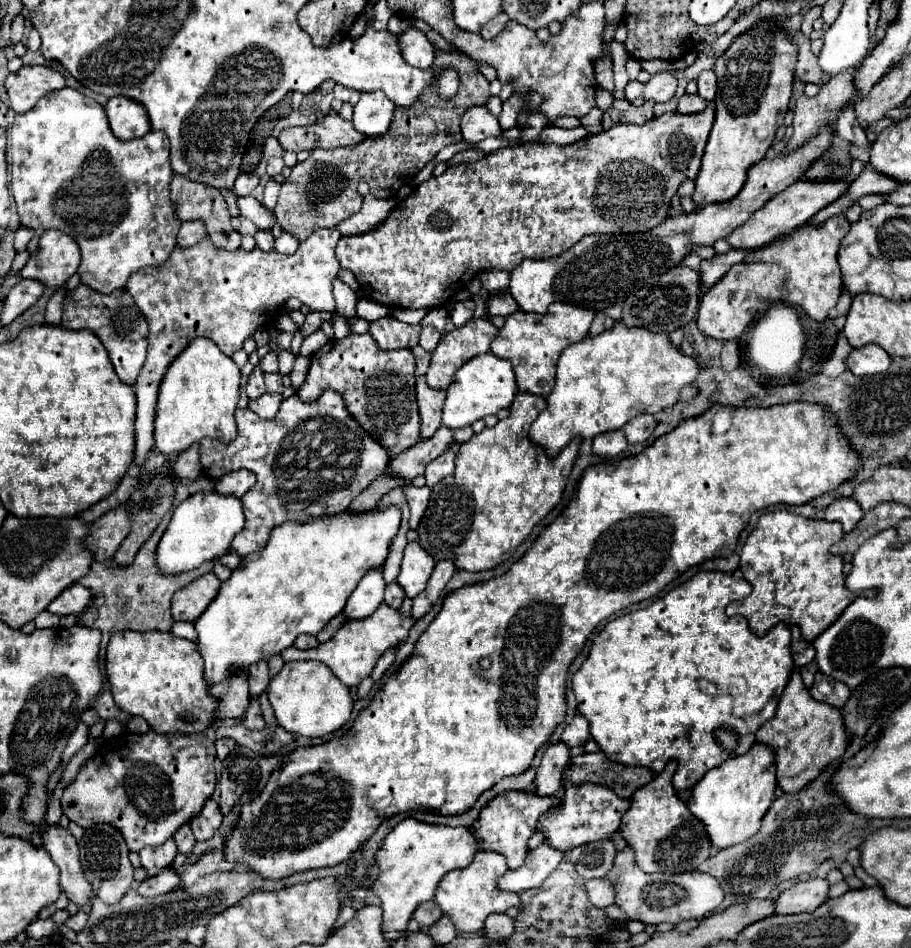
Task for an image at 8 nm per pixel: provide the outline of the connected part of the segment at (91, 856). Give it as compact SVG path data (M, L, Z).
M95 824L93 828L87 828L83 838L79 840L81 848L81 866L85 870L87 880L91 882L95 894L105 904L119 902L127 890L133 886L133 866L129 862L129 848L121 836L121 832L109 824Z

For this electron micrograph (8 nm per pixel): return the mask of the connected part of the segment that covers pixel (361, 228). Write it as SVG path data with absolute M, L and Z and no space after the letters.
M367 194L365 200L363 200L361 210L355 216L351 216L349 220L343 220L337 228L343 236L345 234L349 236L349 234L369 232L371 228L379 226L389 216L389 212L395 208L395 204L397 204L395 198L393 200L377 200L375 196Z

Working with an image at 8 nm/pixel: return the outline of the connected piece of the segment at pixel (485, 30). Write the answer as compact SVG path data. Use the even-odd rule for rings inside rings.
M499 14L499 16L495 16L495 20L489 20L483 28L481 28L481 36L485 38L485 40L491 40L491 38L495 38L501 30L503 30L503 26L509 22L509 16L507 14Z

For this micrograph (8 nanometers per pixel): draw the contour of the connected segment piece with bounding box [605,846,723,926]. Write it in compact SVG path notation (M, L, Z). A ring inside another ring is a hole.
M627 846L615 858L613 868L605 876L615 886L615 904L621 906L623 912L631 920L639 920L643 924L661 924L671 922L679 924L691 918L705 918L715 912L723 902L723 890L719 882L703 872L683 872L683 874L645 874L633 858L633 850Z

